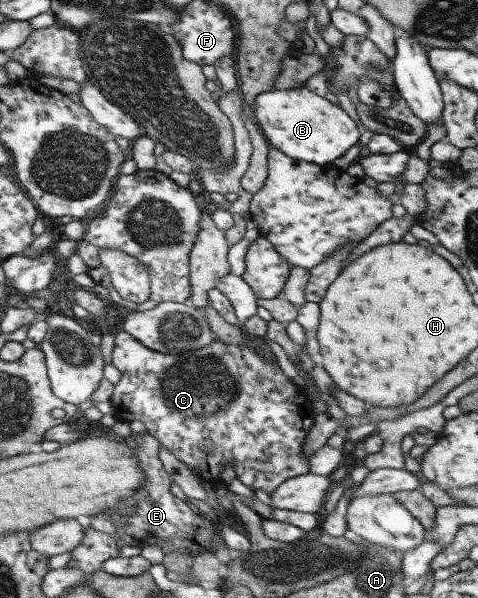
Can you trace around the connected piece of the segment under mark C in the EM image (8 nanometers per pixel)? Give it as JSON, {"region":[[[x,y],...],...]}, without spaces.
{"region":[[[123,328],[115,330],[114,337],[115,348],[112,352],[111,362],[113,366],[116,366],[118,370],[123,372],[122,380],[115,385],[110,400],[113,404],[111,408],[115,414],[115,418],[120,422],[130,423],[137,420],[144,423],[149,434],[158,439],[162,446],[171,450],[172,454],[182,459],[200,476],[201,480],[218,488],[220,486],[226,487],[221,474],[226,464],[234,463],[238,476],[243,483],[246,483],[254,490],[263,490],[271,496],[285,480],[300,476],[301,474],[310,473],[310,456],[305,455],[303,448],[318,414],[314,412],[313,399],[309,397],[309,393],[302,386],[296,386],[294,382],[290,381],[290,378],[280,370],[275,356],[268,359],[268,357],[260,355],[260,351],[254,349],[254,347],[248,347],[248,345],[228,345],[222,340],[219,340],[219,338],[210,347],[206,346],[202,349],[177,352],[170,355],[169,353],[157,352],[154,349],[147,348],[146,345],[141,344],[132,334],[125,332]]]}

